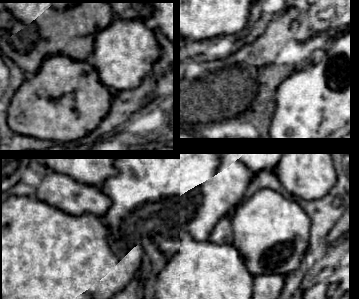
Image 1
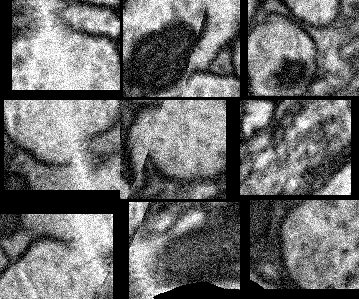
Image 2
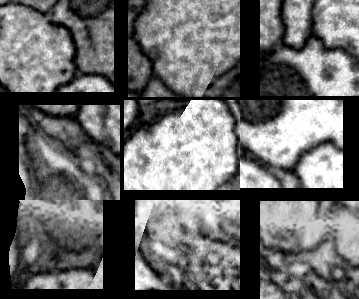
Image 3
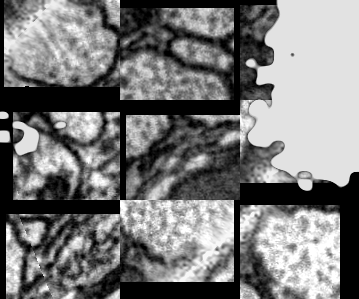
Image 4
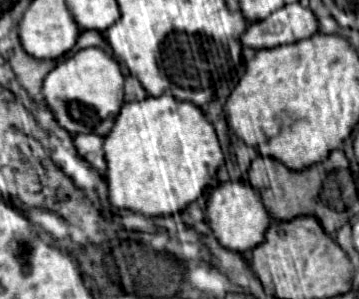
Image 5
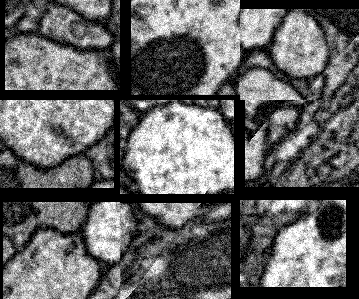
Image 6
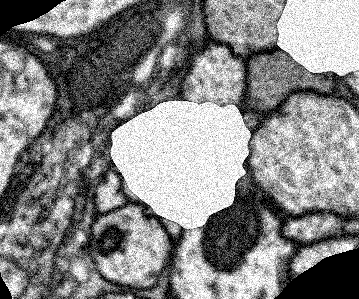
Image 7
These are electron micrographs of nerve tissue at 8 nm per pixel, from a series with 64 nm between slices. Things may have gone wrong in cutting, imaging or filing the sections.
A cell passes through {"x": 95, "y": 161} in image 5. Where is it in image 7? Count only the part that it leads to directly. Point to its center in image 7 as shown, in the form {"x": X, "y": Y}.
{"x": 110, "y": 195}

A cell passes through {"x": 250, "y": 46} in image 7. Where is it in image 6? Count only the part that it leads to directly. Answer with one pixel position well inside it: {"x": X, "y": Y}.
{"x": 54, "y": 275}

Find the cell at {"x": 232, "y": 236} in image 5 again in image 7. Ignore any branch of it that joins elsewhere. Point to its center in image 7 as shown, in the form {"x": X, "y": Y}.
{"x": 214, "y": 88}

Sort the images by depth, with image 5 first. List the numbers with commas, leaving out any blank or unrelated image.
5, 6, 1, 3, 4, 2, 7

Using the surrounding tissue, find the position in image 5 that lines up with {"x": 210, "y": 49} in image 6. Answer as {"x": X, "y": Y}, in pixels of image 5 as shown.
{"x": 150, "y": 41}

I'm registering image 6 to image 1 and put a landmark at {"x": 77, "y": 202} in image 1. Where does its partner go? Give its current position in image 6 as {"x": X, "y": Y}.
{"x": 81, "y": 36}

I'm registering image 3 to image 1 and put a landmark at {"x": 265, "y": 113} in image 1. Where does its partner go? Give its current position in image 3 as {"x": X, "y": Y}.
{"x": 51, "y": 264}

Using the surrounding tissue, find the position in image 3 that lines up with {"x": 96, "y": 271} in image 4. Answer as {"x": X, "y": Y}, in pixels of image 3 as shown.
{"x": 212, "y": 282}

